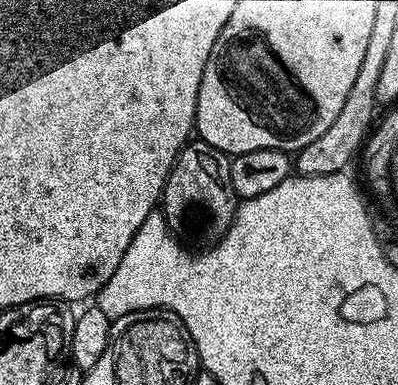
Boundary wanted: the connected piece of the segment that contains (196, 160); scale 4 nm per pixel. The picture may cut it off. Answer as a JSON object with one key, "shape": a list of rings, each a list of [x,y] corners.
{"shape":[[[196,137],[184,144],[172,172],[168,174],[162,196],[162,214],[168,220],[169,231],[193,248],[213,246],[232,228],[238,198],[231,184],[231,165],[229,155]]]}

